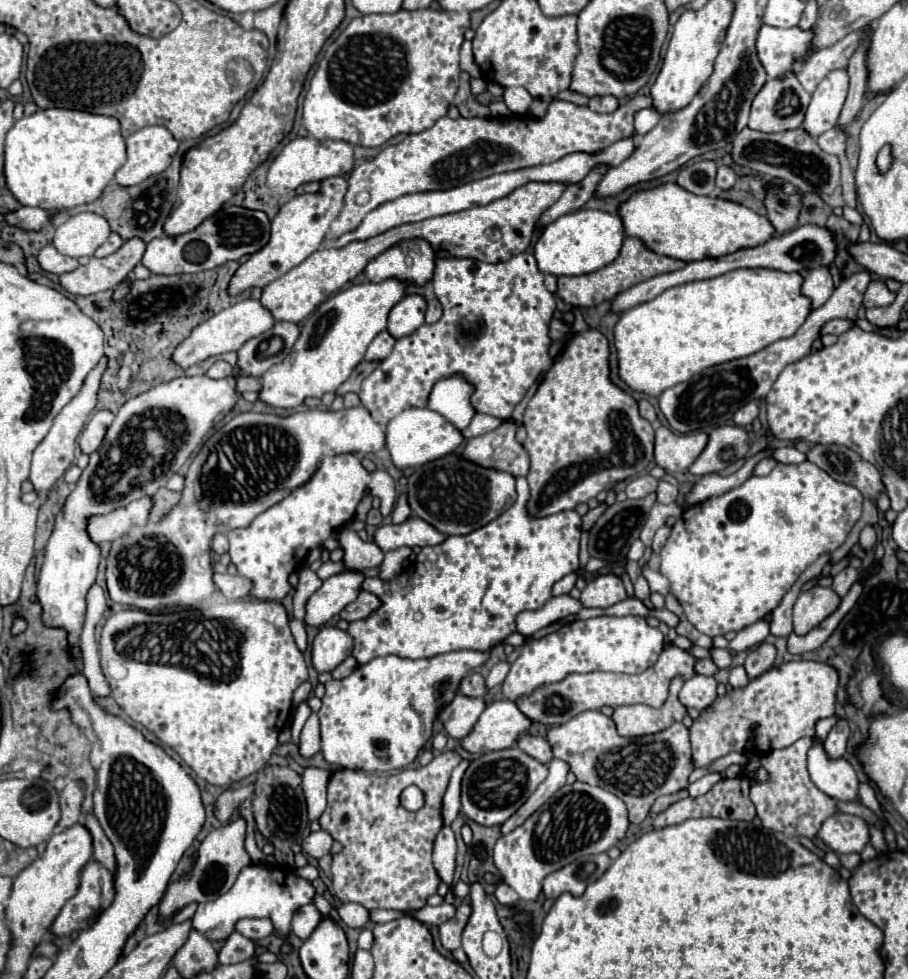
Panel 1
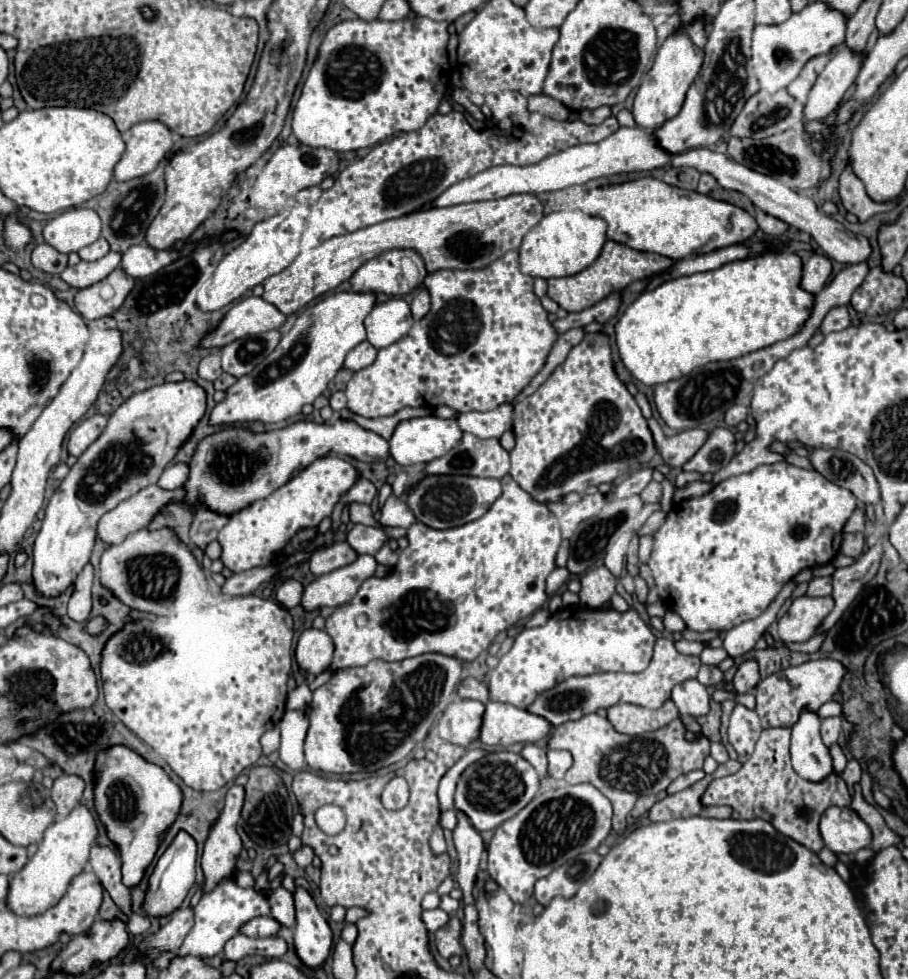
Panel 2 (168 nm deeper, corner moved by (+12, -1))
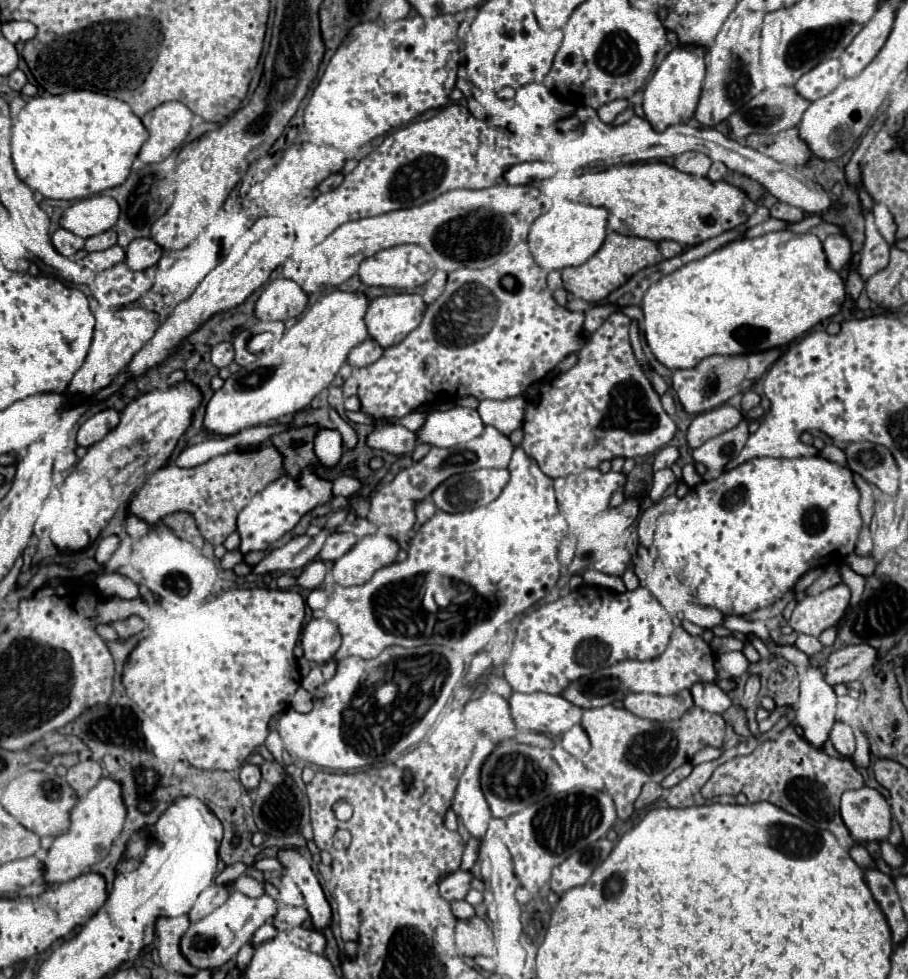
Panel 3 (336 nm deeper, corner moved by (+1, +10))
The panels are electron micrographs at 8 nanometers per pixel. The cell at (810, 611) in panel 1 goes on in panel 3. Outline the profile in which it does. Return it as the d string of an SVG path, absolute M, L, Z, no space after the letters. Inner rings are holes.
M837 584L817 596L807 596L795 606L789 626L795 632L819 636L823 630L839 624L849 606L849 598L851 592L847 584Z

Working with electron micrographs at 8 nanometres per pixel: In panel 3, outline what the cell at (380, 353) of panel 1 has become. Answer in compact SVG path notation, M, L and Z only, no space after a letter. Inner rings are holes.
M367 338L365 342L361 342L359 346L355 346L355 348L349 352L347 362L349 362L351 368L357 370L357 368L363 368L363 366L373 364L381 354L383 354L383 348L381 348L375 340Z

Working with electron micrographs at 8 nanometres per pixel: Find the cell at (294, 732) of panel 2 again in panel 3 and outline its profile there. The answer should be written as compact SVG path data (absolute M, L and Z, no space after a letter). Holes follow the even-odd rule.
M299 688L293 696L293 708L297 712L309 712L313 708L313 698L305 688Z

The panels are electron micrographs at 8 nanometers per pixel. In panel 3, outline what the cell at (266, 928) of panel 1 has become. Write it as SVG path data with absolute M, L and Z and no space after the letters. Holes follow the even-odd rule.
M281 906L279 912L273 918L273 926L277 930L289 930L293 926L301 926L307 918L305 908L293 908L293 906Z

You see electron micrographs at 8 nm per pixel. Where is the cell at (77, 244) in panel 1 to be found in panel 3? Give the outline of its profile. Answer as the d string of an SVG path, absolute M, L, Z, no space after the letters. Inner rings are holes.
M99 194L75 202L61 216L61 226L81 238L107 232L117 224L119 204L115 198Z

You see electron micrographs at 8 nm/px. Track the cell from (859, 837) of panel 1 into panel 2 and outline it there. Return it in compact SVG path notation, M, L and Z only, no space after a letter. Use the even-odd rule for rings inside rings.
M848 807L826 809L820 819L820 835L824 839L824 847L836 855L856 853L872 841L870 827Z

